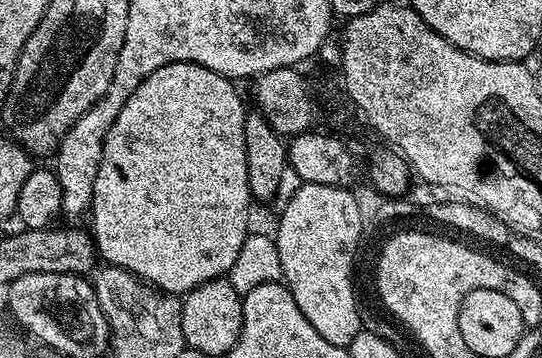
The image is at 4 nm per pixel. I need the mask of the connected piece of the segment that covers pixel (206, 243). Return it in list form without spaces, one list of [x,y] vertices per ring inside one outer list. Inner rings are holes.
[[[172,63],[163,65],[163,69],[155,69],[127,97],[127,105],[119,109],[119,117],[115,117],[115,125],[111,125],[107,137],[103,141],[103,157],[99,165],[99,177],[95,177],[95,193],[93,194],[93,227],[91,234],[96,242],[96,254],[110,267],[126,267],[131,274],[144,279],[146,283],[159,291],[168,291],[171,295],[184,296],[186,291],[194,291],[212,279],[228,276],[235,259],[239,255],[244,239],[250,235],[249,226],[249,182],[247,181],[247,149],[243,141],[243,125],[247,114],[247,106],[236,91],[234,80],[224,79],[219,73],[194,63]]]

